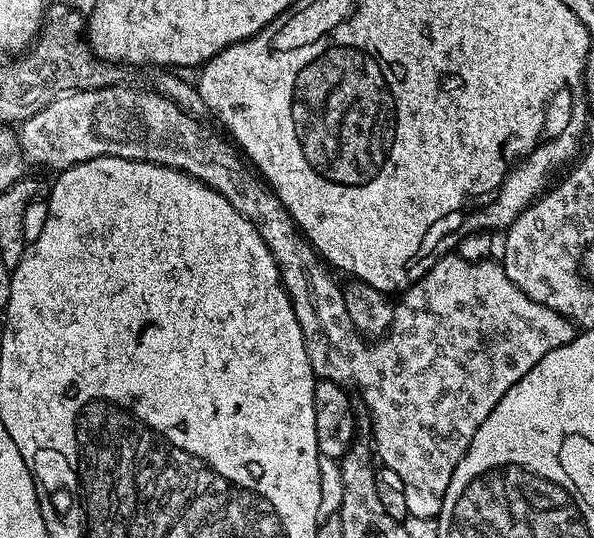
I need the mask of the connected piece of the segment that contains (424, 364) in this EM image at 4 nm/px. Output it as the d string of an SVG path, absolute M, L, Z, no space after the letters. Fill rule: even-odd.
M120 82L118 84L110 84L108 88L94 88L93 90L85 90L84 92L64 92L62 96L59 96L55 100L50 100L45 107L41 110L37 110L28 120L22 121L22 123L18 125L17 147L19 151L23 153L24 157L26 157L30 163L32 160L35 164L44 164L47 168L55 168L54 170L72 168L74 164L89 162L93 158L101 158L102 156L129 158L130 160L147 160L150 164L160 164L166 168L175 168L179 172L184 172L193 178L197 178L205 186L217 190L217 194L221 194L221 198L225 198L225 202L229 202L229 206L233 206L246 220L253 222L257 234L261 234L265 246L269 246L273 258L279 263L279 273L283 279L285 290L291 299L293 314L297 314L297 322L301 326L301 334L305 338L305 350L309 354L309 366L315 372L316 377L320 380L331 380L334 384L344 386L351 386L351 383L355 383L356 386L359 387L359 390L357 390L358 395L368 404L368 410L371 414L373 451L378 463L382 465L382 467L393 470L401 478L403 489L405 490L405 506L407 507L408 516L412 516L413 518L429 518L430 520L436 519L441 510L441 502L445 498L445 490L449 486L449 478L453 478L453 470L457 470L457 462L461 462L465 450L469 450L469 446L473 442L473 434L477 434L477 426L481 426L481 422L485 422L485 418L489 418L489 414L495 409L497 402L501 402L501 398L505 398L505 394L508 390L517 382L521 382L521 378L525 378L525 374L529 374L529 370L533 370L533 366L537 366L537 362L541 362L541 358L545 358L545 354L549 354L549 350L557 350L557 346L565 346L569 341L575 339L577 335L576 325L572 324L571 321L564 318L561 314L557 314L557 310L549 310L549 306L541 306L537 302L530 300L530 298L507 277L502 263L495 261L494 264L491 258L479 261L467 261L463 260L459 255L448 254L441 257L416 284L412 284L406 292L398 297L390 328L387 329L382 338L368 343L364 337L359 335L359 331L353 326L353 322L349 318L349 310L345 310L343 288L340 287L338 283L327 284L327 288L319 288L319 272L315 272L315 267L319 265L320 261L317 259L316 253L301 235L299 229L296 228L294 223L289 219L286 208L280 204L270 187L248 167L244 157L240 155L222 135L219 137L213 129L206 128L206 126L199 121L200 117L198 115L181 110L172 100L160 96L159 93L154 90L148 90L148 92L146 92L143 88L126 88L125 84L126 83ZM309 288L315 288L315 296L310 296L311 292L309 292ZM323 346L331 347L331 356L323 356Z

